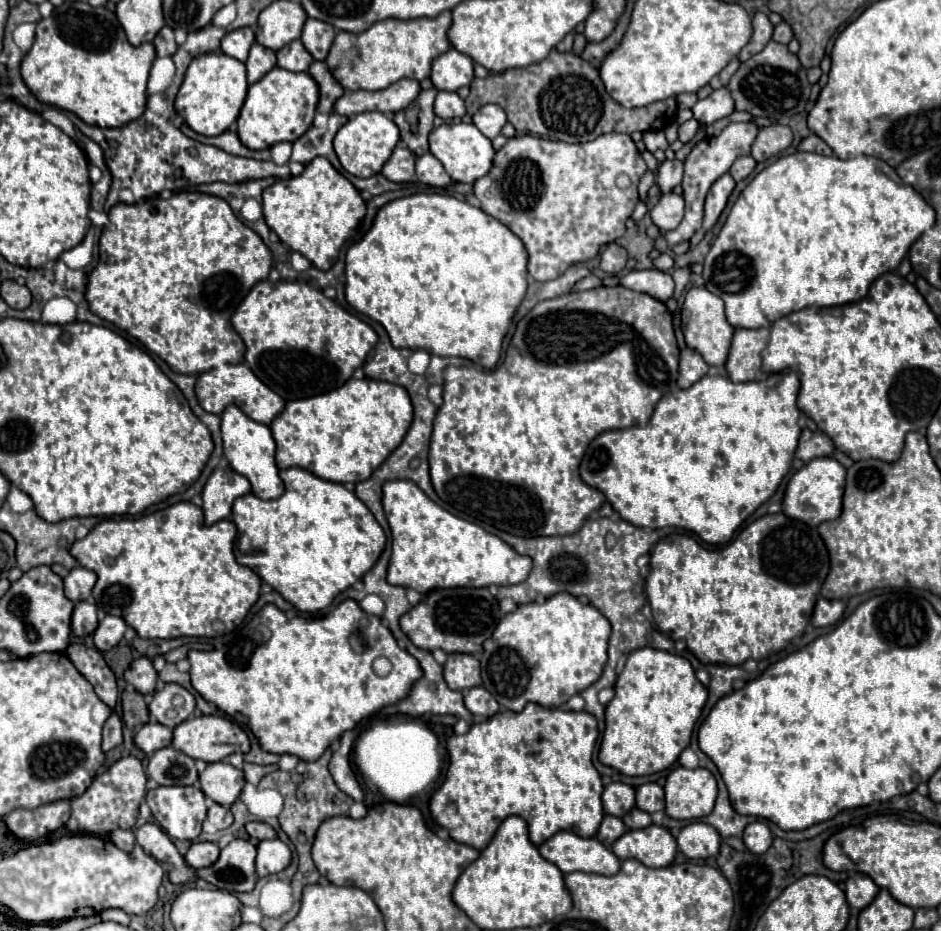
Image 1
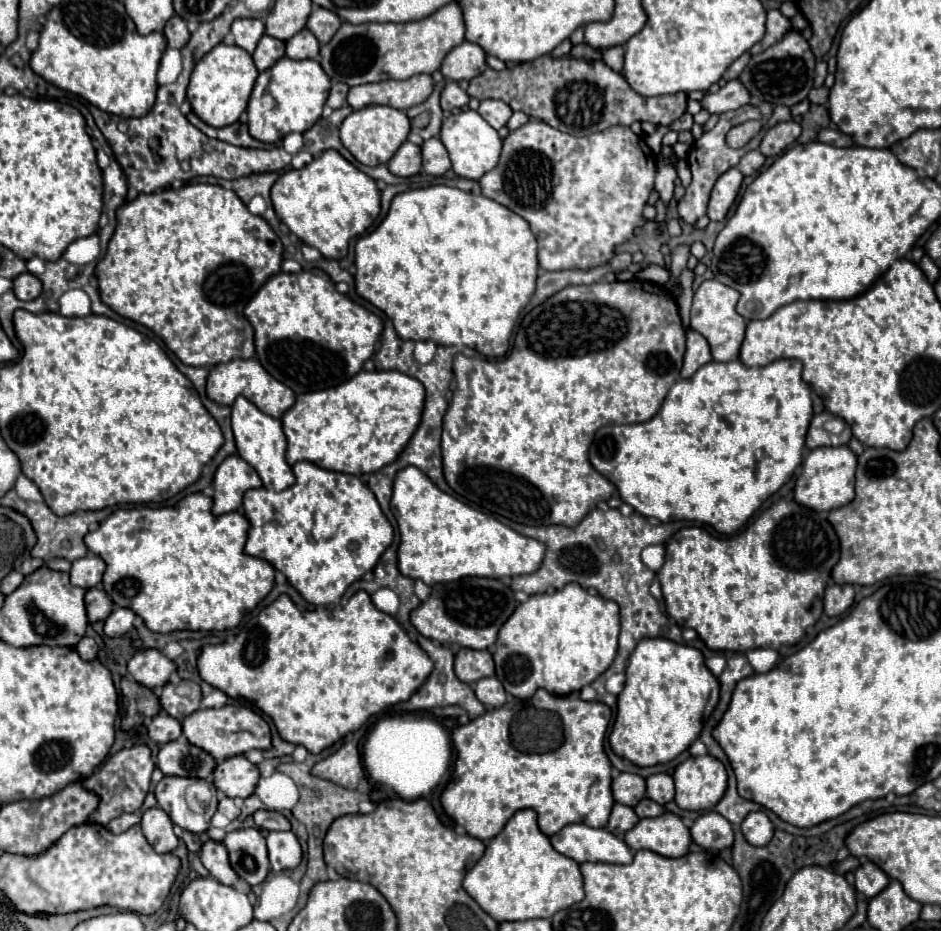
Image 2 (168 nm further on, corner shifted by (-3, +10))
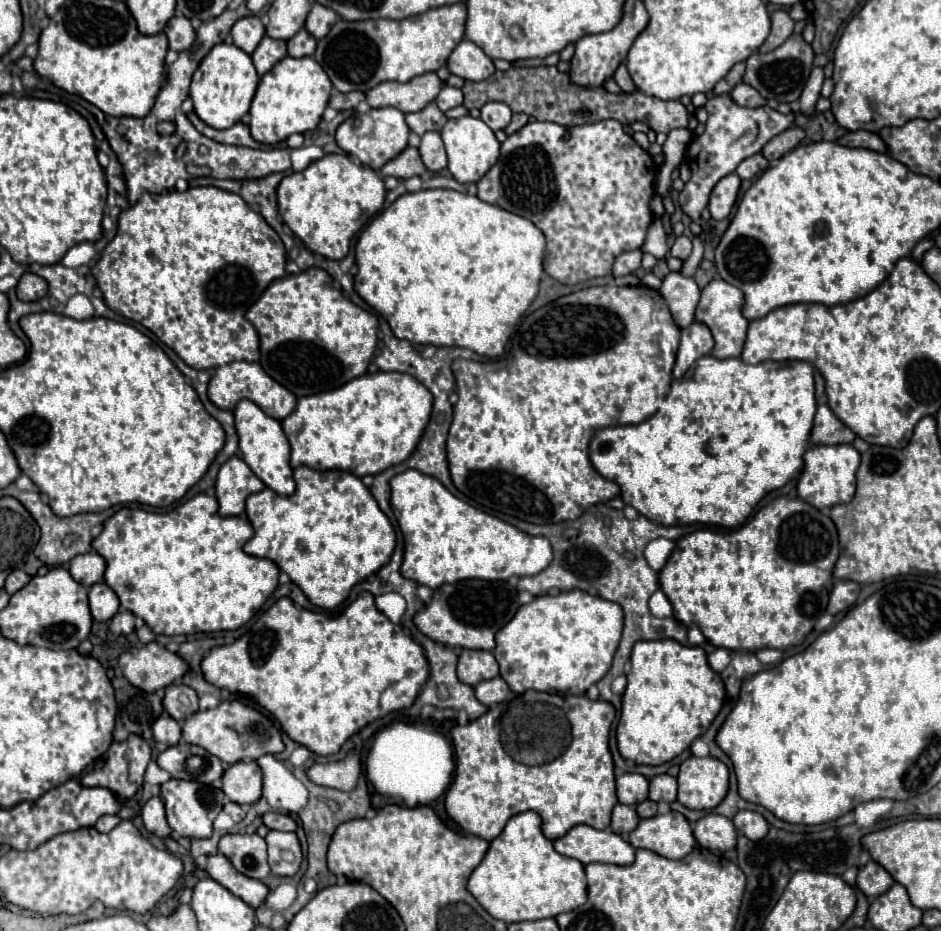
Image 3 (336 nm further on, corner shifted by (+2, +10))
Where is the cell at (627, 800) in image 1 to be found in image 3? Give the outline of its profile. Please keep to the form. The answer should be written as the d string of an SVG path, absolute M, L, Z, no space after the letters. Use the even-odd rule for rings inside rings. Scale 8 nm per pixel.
M625 773L617 777L617 797L623 805L637 805L649 795L649 779L639 773Z

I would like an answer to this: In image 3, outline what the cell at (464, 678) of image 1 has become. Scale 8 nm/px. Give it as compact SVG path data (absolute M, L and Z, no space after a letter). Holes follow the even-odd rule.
M465 649L459 655L457 675L459 675L459 679L463 683L475 687L481 681L497 677L499 675L499 665L497 665L497 661L495 661L491 651L471 651L471 649Z

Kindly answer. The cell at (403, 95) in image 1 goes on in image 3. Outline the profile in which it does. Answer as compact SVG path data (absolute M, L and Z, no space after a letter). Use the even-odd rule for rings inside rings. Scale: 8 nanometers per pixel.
M425 73L413 77L407 83L385 81L367 91L367 103L371 107L395 107L403 113L421 111L425 105L435 101L437 93L445 83L437 77L437 73Z

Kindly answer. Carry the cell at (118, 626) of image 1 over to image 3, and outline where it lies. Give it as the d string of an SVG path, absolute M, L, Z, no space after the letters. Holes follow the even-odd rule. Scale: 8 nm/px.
M119 611L111 621L109 621L109 629L115 635L129 635L135 629L135 615L129 611Z

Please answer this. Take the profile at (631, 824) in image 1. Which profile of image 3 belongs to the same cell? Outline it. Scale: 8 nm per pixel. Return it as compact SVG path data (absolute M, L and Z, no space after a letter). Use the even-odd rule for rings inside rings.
M645 799L645 801L643 801L643 803L639 803L635 809L637 809L637 813L639 813L639 817L641 817L641 819L647 819L647 817L653 817L653 815L657 813L657 803L655 803L655 801Z

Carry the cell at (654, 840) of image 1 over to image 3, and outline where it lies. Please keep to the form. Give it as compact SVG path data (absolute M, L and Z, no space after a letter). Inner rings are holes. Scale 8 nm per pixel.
M675 811L641 819L637 829L629 833L629 843L639 849L649 849L667 859L683 859L695 847L695 837L689 821Z

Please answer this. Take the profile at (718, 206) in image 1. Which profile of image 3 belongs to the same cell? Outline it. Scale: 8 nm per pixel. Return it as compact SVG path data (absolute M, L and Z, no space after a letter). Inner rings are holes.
M731 173L727 177L723 177L713 193L711 193L711 199L709 199L709 211L711 211L711 217L713 219L725 219L729 217L735 201L737 201L737 193L739 193L739 185L741 185L741 179L737 173Z

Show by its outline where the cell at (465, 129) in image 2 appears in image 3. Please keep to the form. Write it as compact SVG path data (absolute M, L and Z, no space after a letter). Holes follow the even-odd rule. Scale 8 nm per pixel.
M471 115L449 119L441 129L441 137L449 157L449 171L459 183L477 183L499 159L499 141L495 133L481 121Z

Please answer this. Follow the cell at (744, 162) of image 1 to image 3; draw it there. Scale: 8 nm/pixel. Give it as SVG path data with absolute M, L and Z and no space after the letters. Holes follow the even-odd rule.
M757 153L757 155L745 159L745 161L737 167L735 173L737 173L741 179L753 179L753 177L759 175L761 171L765 171L767 167L769 167L769 161L767 161L761 153Z

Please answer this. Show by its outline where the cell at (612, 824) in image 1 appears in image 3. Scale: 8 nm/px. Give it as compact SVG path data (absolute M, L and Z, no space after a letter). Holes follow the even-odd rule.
M617 803L611 815L611 831L615 831L621 837L629 837L629 833L639 825L639 815L635 807L631 805L621 805Z

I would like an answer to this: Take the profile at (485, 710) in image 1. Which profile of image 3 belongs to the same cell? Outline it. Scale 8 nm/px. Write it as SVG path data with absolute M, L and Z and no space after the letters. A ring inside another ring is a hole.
M495 677L495 679L489 679L489 681L481 681L475 687L475 695L483 705L501 703L501 701L505 701L507 693L509 693L509 685L501 677Z

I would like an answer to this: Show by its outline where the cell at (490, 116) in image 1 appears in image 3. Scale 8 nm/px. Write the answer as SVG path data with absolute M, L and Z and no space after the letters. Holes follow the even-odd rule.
M485 103L481 107L481 119L493 129L493 131L499 131L499 129L505 129L511 121L511 109L505 105L505 103Z

